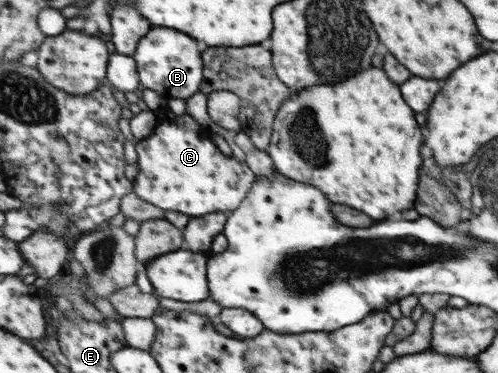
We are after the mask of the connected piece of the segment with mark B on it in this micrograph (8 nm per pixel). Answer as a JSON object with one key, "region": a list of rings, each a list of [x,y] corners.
{"region":[[[152,27],[136,47],[133,57],[143,88],[159,92],[163,97],[187,99],[201,90],[205,81],[204,52],[208,46],[189,34],[166,27]]]}

